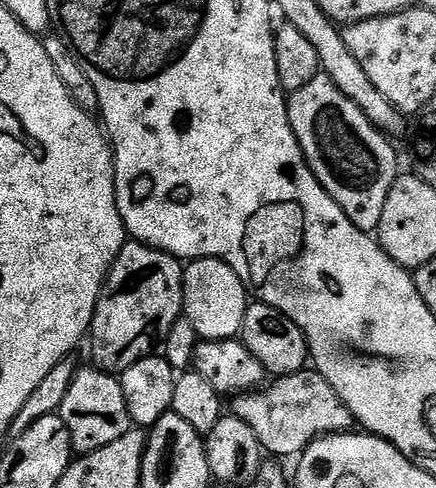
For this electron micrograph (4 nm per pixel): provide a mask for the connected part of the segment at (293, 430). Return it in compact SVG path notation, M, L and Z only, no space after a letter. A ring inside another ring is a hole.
M306 367L298 373L278 377L272 383L266 384L263 391L236 394L231 409L232 416L255 431L255 439L259 439L266 454L296 458L315 438L354 428L355 422L351 411L347 411L347 403L335 395L335 387L331 387L316 369Z

